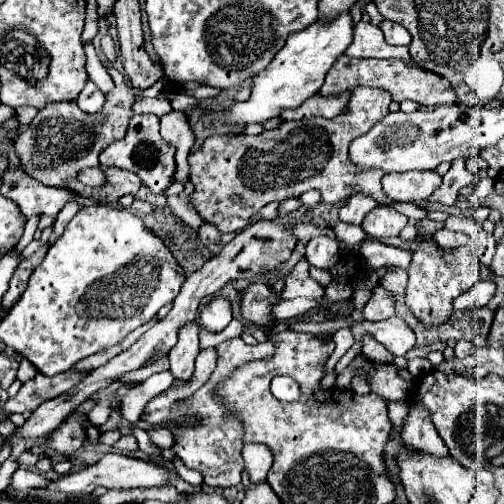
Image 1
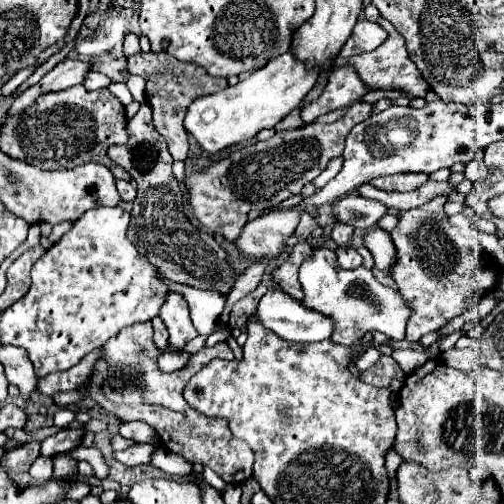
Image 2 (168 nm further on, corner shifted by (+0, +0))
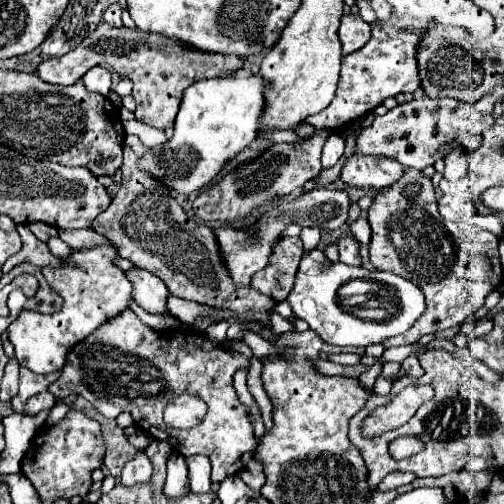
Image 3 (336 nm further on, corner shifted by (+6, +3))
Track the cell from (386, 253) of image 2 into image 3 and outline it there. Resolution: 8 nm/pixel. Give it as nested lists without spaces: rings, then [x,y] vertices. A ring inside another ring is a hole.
[[[359,218],[359,220],[355,220],[355,222],[351,224],[351,234],[353,234],[353,238],[355,238],[359,244],[369,246],[371,226],[369,226],[369,222],[367,222],[365,218]]]

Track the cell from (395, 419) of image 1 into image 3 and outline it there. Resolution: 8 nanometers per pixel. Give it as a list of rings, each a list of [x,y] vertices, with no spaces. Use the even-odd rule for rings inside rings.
[[[391,472],[391,474],[387,474],[387,476],[379,482],[377,488],[379,488],[381,492],[387,492],[387,490],[393,490],[393,488],[397,488],[397,486],[401,486],[401,484],[411,482],[411,480],[415,480],[413,474],[397,474],[397,472]]]

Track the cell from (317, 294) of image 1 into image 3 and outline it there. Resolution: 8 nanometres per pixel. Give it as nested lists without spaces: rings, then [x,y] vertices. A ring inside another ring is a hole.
[[[283,238],[273,248],[269,266],[265,266],[265,270],[259,270],[253,276],[251,280],[253,288],[281,302],[293,288],[293,280],[295,280],[295,272],[301,256],[303,256],[301,238]]]

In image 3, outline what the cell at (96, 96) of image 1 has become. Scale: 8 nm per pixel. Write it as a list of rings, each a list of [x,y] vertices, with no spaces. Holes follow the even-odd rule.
[[[93,66],[91,70],[87,70],[87,74],[83,76],[83,84],[87,86],[87,90],[109,96],[111,92],[111,74],[107,68],[101,66]]]

